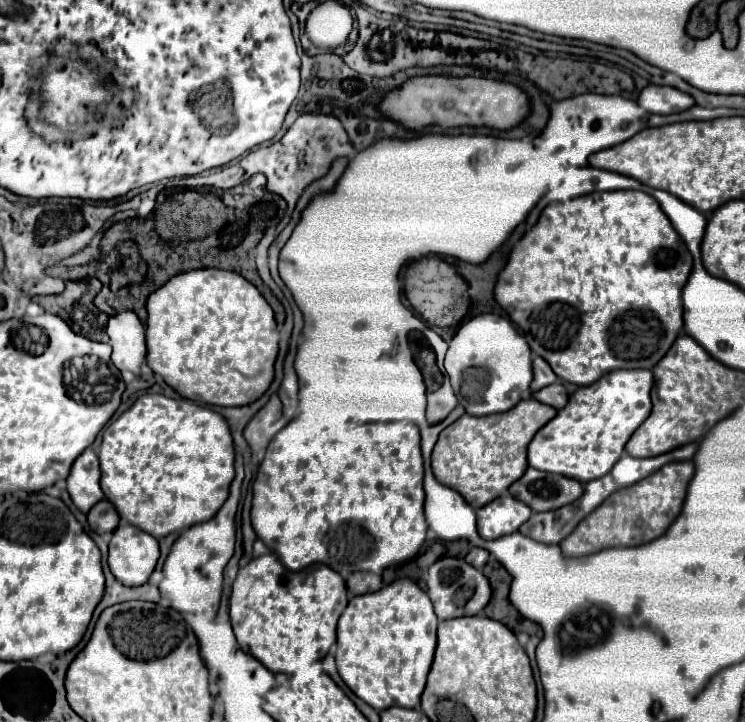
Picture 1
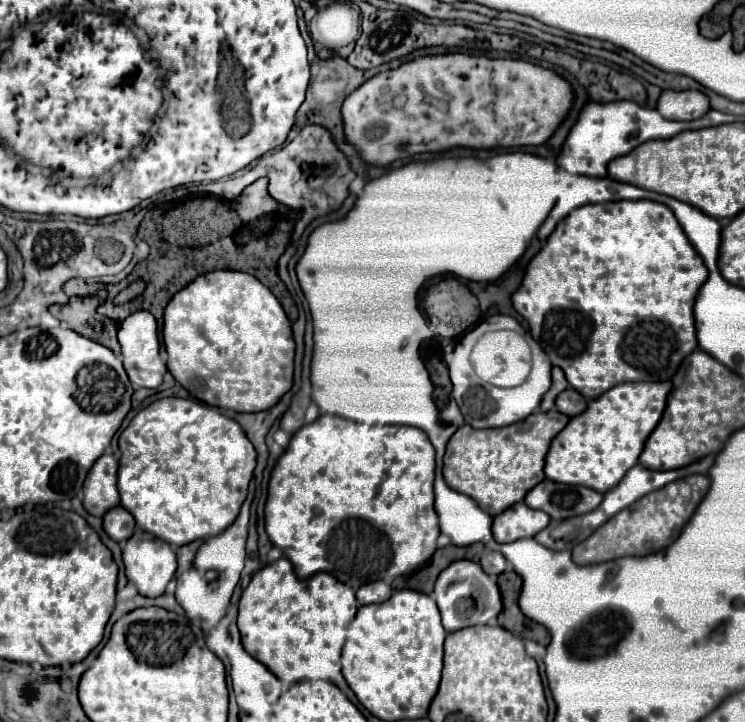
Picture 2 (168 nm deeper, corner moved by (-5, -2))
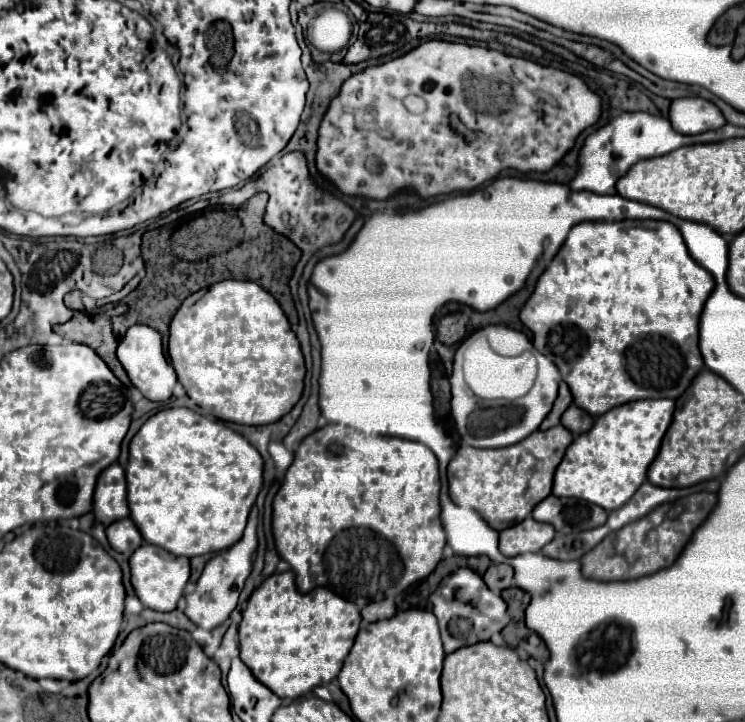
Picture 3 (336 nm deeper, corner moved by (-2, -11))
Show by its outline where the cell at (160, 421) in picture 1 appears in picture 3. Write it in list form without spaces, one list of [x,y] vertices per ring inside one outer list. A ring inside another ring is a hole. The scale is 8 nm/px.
[[[178,407],[178,409],[164,409],[156,415],[152,415],[146,425],[142,425],[142,429],[138,431],[138,435],[132,439],[132,443],[129,445],[129,461],[128,469],[126,469],[125,477],[128,481],[128,505],[130,508],[130,517],[138,523],[138,529],[142,531],[143,539],[152,543],[152,545],[158,545],[174,555],[184,555],[184,557],[196,557],[196,555],[206,555],[206,553],[218,553],[218,551],[224,551],[228,547],[232,547],[244,533],[244,527],[246,527],[246,521],[248,521],[248,515],[250,515],[250,509],[262,489],[262,467],[264,467],[264,461],[260,457],[260,453],[248,443],[248,439],[244,439],[240,433],[232,431],[232,429],[223,421],[216,419],[206,419],[192,411],[192,409],[186,409],[186,407]]]

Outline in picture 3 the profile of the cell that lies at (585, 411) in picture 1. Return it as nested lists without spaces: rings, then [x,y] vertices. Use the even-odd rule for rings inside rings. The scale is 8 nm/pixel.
[[[646,399],[610,409],[598,417],[586,435],[578,435],[566,449],[554,475],[552,493],[558,497],[576,497],[594,503],[606,511],[616,511],[632,499],[646,481],[646,471],[658,455],[666,429],[672,423],[674,401]]]

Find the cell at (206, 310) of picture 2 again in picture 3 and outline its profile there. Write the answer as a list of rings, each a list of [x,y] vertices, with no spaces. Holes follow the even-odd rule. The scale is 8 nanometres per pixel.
[[[228,279],[190,295],[172,317],[168,355],[188,397],[200,409],[210,411],[222,421],[240,425],[276,423],[286,413],[290,413],[304,391],[306,365],[296,333],[290,329],[284,311],[278,309],[278,301],[252,281]]]

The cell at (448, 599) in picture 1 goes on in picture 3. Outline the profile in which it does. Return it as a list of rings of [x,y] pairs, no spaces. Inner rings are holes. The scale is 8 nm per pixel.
[[[468,567],[458,569],[456,573],[444,577],[440,587],[432,593],[430,601],[434,605],[432,611],[438,617],[446,653],[454,653],[460,647],[474,645],[480,641],[490,641],[490,637],[494,633],[500,633],[510,621],[510,617],[506,613],[504,599],[500,595],[492,593],[486,587],[486,583],[482,581],[482,577]]]

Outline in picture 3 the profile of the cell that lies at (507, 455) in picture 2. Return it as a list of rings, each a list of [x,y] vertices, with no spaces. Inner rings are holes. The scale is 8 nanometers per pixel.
[[[558,425],[548,431],[536,431],[514,447],[472,449],[462,445],[448,467],[450,499],[460,507],[478,511],[492,529],[504,531],[526,519],[532,509],[552,493],[554,471],[572,441],[574,435]]]

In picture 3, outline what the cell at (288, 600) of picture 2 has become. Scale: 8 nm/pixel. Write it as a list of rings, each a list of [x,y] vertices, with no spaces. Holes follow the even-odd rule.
[[[288,571],[274,573],[250,595],[248,607],[242,613],[240,659],[250,667],[254,677],[260,683],[264,683],[270,691],[274,691],[278,697],[298,699],[310,693],[314,687],[328,685],[332,679],[338,677],[342,663],[354,645],[360,621],[360,609],[354,603],[334,595],[330,589],[318,587],[310,593],[300,593],[296,589],[294,577],[288,577]]]

